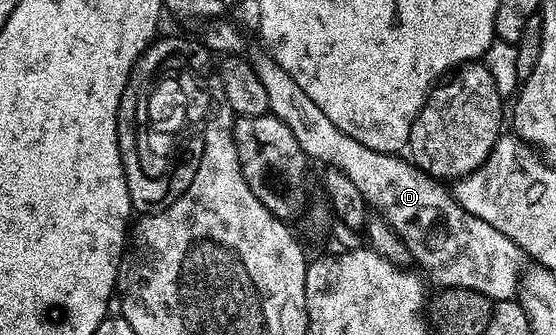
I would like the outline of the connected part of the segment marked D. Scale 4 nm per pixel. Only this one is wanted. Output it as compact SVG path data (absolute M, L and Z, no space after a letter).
M253 57L250 63L254 72L258 72L258 80L262 80L262 88L266 88L270 113L294 132L294 140L298 140L302 152L309 159L316 161L317 158L325 167L333 166L350 176L367 205L402 236L406 248L410 248L413 263L417 267L425 266L427 277L432 277L437 287L473 289L494 303L517 297L520 276L526 269L526 255L510 236L502 236L502 232L490 228L486 220L464 213L451 193L440 187L443 185L416 169L407 157L374 152L374 148L366 148L366 144L358 144L358 140L346 136L346 132L331 122L326 112L294 84L294 76L274 59Z

